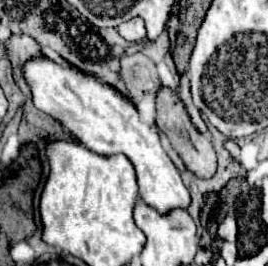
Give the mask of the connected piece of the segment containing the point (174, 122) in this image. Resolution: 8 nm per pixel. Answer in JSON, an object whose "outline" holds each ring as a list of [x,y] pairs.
{"outline":[[[162,87],[156,95],[156,125],[158,129],[166,135],[166,139],[170,141],[172,149],[178,153],[178,157],[182,159],[182,163],[186,165],[188,171],[192,171],[196,177],[200,179],[210,179],[216,173],[216,153],[214,147],[210,143],[210,139],[206,135],[202,135],[200,131],[194,129],[190,117],[186,115],[180,97],[176,95],[176,91]]]}

